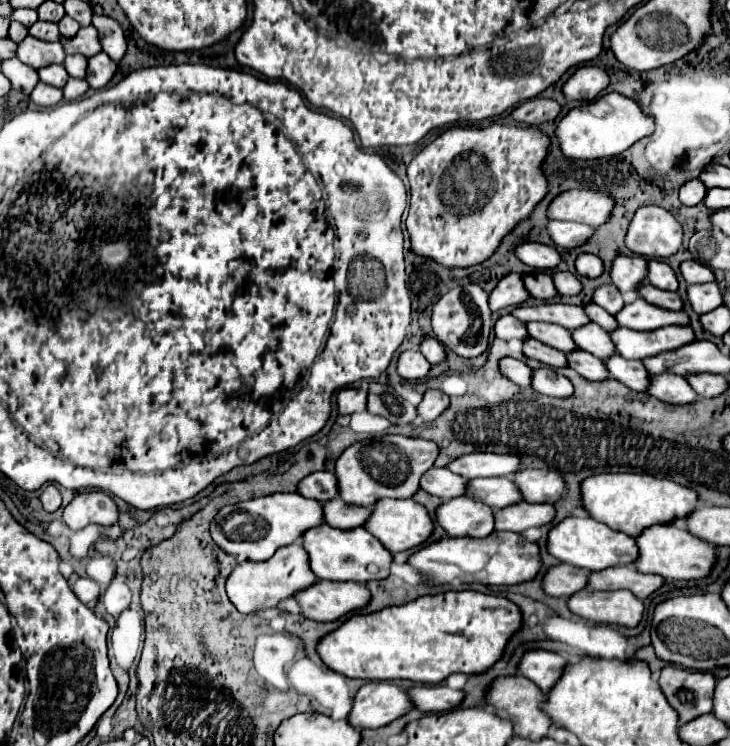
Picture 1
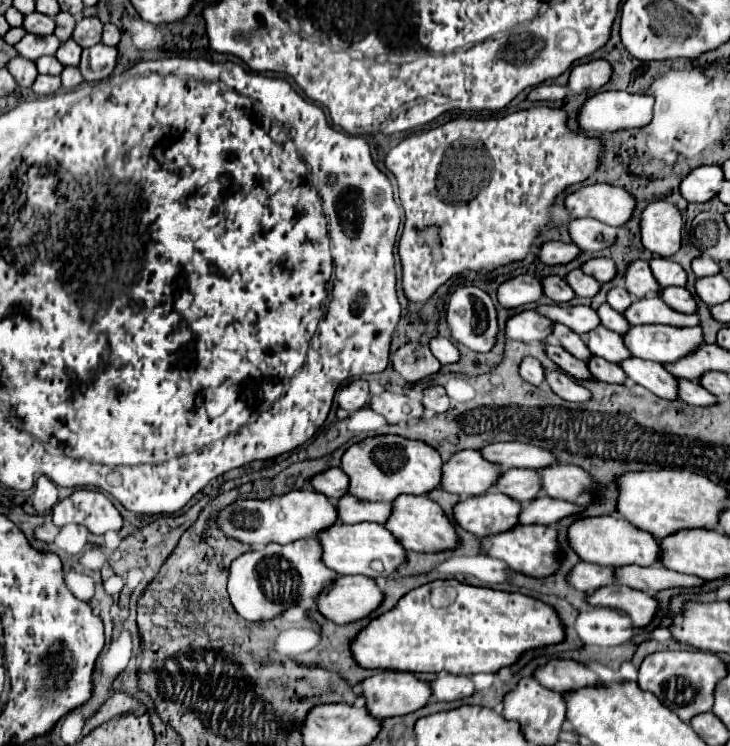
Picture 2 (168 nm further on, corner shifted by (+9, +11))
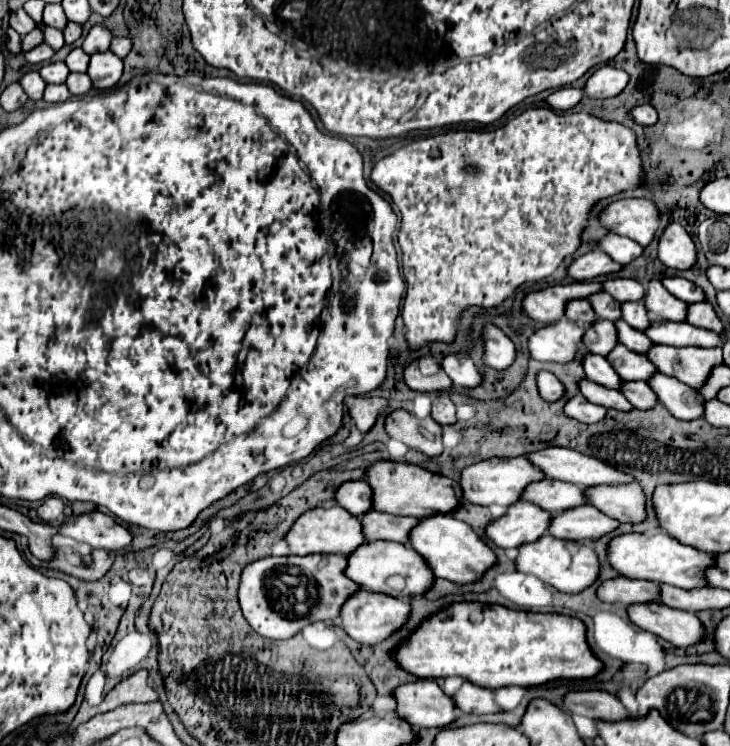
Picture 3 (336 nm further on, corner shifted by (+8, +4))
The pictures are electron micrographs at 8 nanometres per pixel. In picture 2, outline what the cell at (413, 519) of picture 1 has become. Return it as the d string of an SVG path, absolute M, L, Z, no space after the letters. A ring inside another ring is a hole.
M401 494L391 502L391 514L385 522L389 532L397 538L397 542L405 550L415 552L431 552L431 550L447 550L455 548L457 536L451 520L443 514L439 504L429 500L427 496L413 496L413 494Z

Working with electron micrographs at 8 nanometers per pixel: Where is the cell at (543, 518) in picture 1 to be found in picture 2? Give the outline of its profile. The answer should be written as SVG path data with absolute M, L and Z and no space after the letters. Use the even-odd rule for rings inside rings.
M537 496L535 500L521 506L519 524L553 524L563 516L577 514L581 506L573 506L569 502L553 500L549 496Z

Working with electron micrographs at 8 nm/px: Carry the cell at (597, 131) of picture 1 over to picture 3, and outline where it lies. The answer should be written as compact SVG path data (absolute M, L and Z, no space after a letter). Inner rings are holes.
M638 105L630 111L630 117L640 125L654 125L658 121L658 113L652 105Z

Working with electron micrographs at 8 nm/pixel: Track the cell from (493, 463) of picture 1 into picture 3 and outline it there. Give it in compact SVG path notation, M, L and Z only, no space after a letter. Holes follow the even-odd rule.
M548 447L526 457L530 457L532 463L546 473L546 477L568 481L584 489L596 485L630 485L636 481L630 473L618 471L602 459L594 459L574 449Z

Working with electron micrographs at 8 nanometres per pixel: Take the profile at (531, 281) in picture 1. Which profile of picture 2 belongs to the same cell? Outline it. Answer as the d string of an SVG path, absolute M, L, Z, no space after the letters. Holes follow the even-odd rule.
M559 276L541 278L541 286L543 286L543 294L547 298L551 298L553 302L557 302L557 304L569 302L575 296L575 292L569 288L569 284L563 278L559 278Z

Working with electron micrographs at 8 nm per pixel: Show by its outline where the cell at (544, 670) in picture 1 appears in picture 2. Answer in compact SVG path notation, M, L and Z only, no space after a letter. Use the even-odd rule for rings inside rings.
M553 658L545 666L537 668L533 672L533 678L543 684L549 690L565 692L565 690L577 690L581 686L593 686L599 684L599 676L593 674L587 666L583 666L577 660L563 660Z

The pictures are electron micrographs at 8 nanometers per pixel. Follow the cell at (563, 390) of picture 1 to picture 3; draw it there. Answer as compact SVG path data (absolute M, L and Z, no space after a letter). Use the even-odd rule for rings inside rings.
M584 395L572 397L572 399L566 403L564 413L566 413L568 417L580 421L580 423L586 423L586 425L598 423L598 421L602 421L602 419L606 417L606 409L600 407L600 405L590 403L588 399L584 399Z

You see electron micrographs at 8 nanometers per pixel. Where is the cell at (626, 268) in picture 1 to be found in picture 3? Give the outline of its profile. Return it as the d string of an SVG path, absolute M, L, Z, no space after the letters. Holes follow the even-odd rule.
M650 281L648 291L644 297L644 305L654 317L660 317L664 321L686 321L688 303L676 299L668 291L664 291L664 285L660 281Z

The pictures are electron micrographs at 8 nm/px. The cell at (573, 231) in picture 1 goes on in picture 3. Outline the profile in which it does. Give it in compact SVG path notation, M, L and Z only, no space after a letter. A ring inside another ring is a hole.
M614 233L604 237L598 245L604 253L608 253L616 263L622 263L622 265L628 265L630 261L634 261L636 257L640 257L644 253L642 245L638 245L636 241L632 241L628 237L620 237Z

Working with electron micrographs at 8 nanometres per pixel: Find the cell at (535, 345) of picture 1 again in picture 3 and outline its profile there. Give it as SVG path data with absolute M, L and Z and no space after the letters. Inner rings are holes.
M588 379L580 381L580 391L584 393L584 397L596 405L602 405L606 409L618 409L618 411L632 411L630 401L620 393L620 391L612 391L606 387L600 387L598 383L592 383Z

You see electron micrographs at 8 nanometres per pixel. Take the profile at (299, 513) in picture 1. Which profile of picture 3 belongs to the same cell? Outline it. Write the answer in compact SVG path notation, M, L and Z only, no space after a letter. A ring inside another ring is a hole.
M334 505L328 509L316 509L308 511L308 515L300 517L292 529L286 535L286 543L290 545L292 553L296 555L312 555L312 553L340 553L340 555L352 555L360 543L366 543L362 533L362 521L360 517L348 513L344 507Z

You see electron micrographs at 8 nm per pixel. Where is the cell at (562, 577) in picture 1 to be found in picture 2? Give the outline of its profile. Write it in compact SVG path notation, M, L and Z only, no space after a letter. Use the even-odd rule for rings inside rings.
M581 560L567 574L567 582L581 592L593 592L595 588L613 582L613 572L611 572L611 568L603 568L599 564Z

